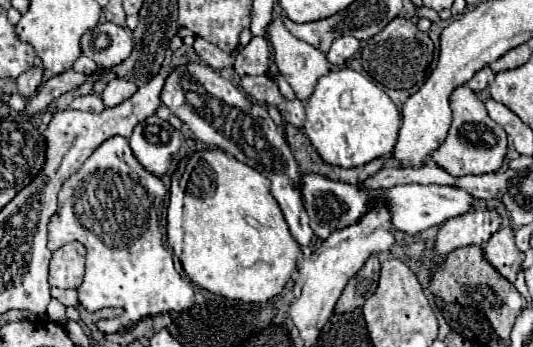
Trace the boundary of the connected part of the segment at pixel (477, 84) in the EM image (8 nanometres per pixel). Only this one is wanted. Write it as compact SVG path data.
M480 69L480 71L466 83L466 87L470 87L472 91L482 91L482 89L488 87L490 79L492 79L492 71L490 71L490 69Z

